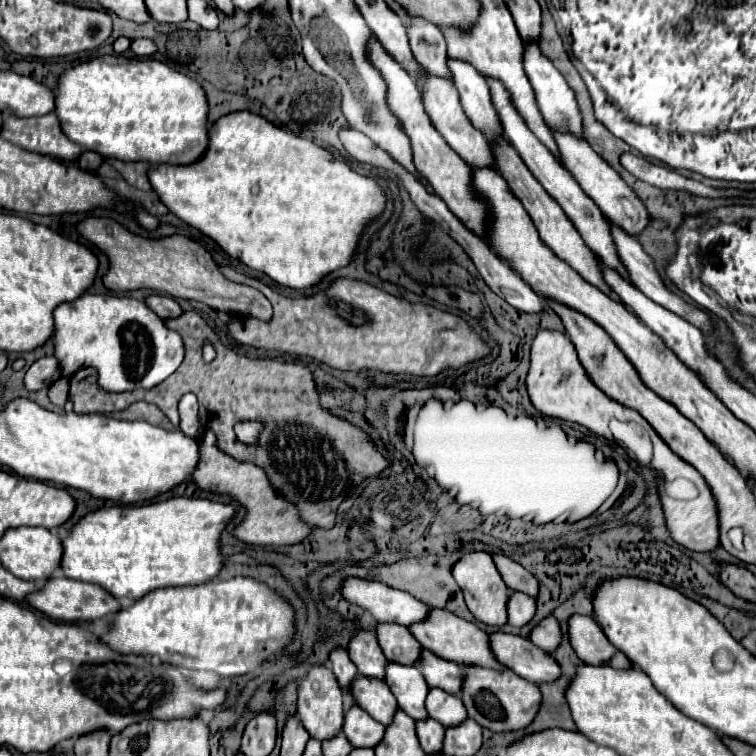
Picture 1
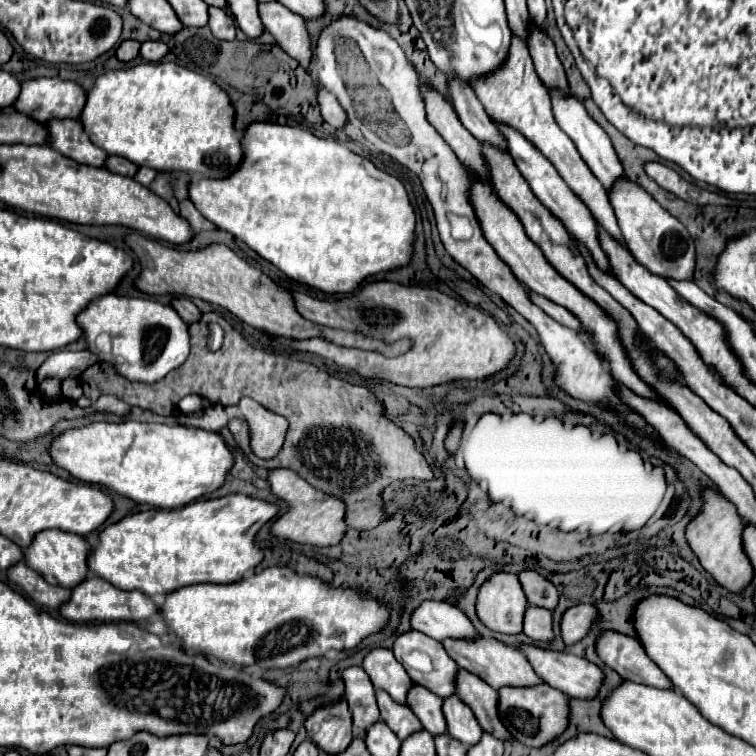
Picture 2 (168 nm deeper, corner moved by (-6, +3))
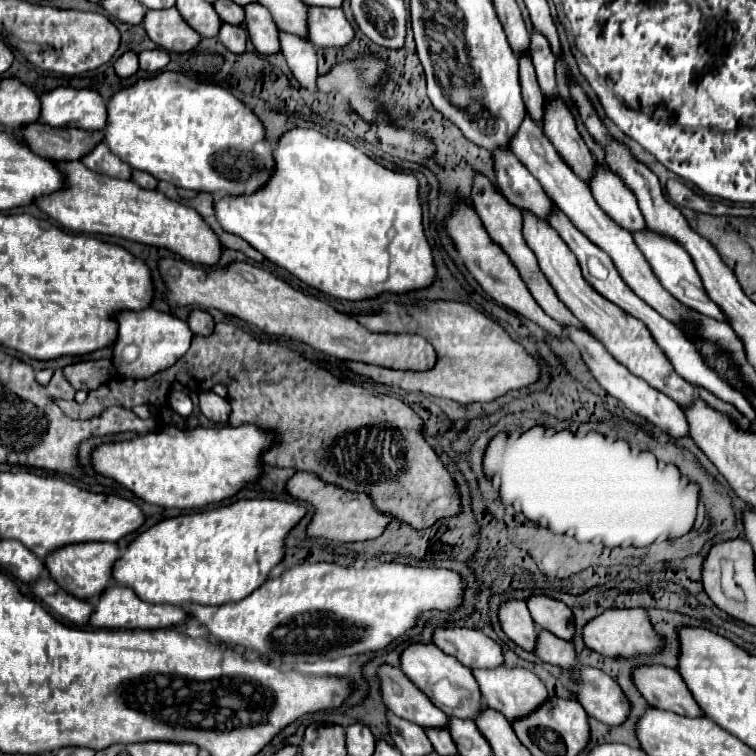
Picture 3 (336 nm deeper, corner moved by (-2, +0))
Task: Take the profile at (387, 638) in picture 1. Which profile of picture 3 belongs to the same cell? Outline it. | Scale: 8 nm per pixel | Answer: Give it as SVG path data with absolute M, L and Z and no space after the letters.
M412 644L412 646L408 646L408 648L404 650L404 654L402 654L402 672L404 672L434 704L438 704L438 698L434 696L432 686L434 686L438 680L448 680L454 688L462 690L462 692L466 694L462 708L448 708L448 706L444 706L444 704L438 706L438 708L440 708L442 712L446 712L448 716L466 718L466 720L476 720L478 714L486 708L484 702L482 702L482 692L480 692L480 688L478 688L478 682L476 682L472 670L468 670L466 666L462 666L456 658L444 654L444 652L442 652L440 648L436 648L434 644Z

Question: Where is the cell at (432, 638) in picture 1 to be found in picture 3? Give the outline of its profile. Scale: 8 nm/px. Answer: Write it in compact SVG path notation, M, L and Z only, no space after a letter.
M494 668L494 670L472 670L482 696L484 696L484 704L490 708L496 708L496 712L502 712L506 716L506 720L512 724L512 720L520 720L520 716L528 716L528 712L532 712L532 708L538 708L540 704L544 704L544 700L548 700L548 692L546 686L540 682L540 678L524 668Z

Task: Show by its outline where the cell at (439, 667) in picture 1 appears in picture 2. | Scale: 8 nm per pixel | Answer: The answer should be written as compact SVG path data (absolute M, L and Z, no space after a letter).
M458 669L456 695L474 711L484 731L492 733L494 737L502 741L512 739L512 735L506 731L506 727L498 719L498 711L496 711L498 693L486 681L476 677L474 673L468 673L466 669Z

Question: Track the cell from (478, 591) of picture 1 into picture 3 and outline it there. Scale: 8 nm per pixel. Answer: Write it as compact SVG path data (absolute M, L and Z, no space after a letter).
M510 600L504 602L500 608L500 622L504 632L526 652L534 652L536 648L536 636L538 628L526 608L526 602L522 600Z

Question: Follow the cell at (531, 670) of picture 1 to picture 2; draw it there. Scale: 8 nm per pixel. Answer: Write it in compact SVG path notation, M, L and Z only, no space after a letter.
M520 645L534 673L554 689L578 699L592 699L602 683L602 671L576 655L564 651L542 649L534 645Z

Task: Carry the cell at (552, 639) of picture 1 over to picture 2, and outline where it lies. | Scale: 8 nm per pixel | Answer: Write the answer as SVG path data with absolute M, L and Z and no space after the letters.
M574 605L566 609L560 621L564 645L574 645L576 641L580 641L588 633L588 627L594 621L594 617L596 617L594 605Z

